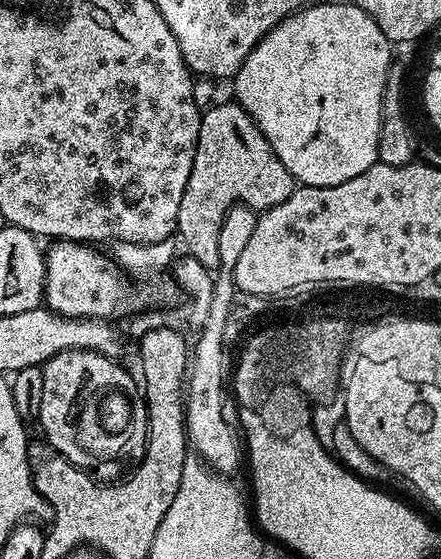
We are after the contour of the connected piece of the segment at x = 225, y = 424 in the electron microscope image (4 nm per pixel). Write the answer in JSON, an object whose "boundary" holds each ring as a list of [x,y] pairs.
{"boundary":[[[233,204],[222,216],[219,235],[220,268],[213,277],[211,308],[208,310],[208,320],[197,333],[198,341],[195,344],[193,341],[192,355],[188,360],[188,379],[184,384],[184,419],[189,447],[196,453],[199,461],[209,464],[215,472],[223,474],[236,471],[238,463],[241,460],[243,463],[244,460],[244,448],[240,443],[239,433],[236,428],[234,433],[234,428],[226,417],[226,400],[222,397],[228,392],[227,341],[224,339],[224,333],[236,295],[234,273],[231,270],[236,266],[240,253],[248,247],[248,238],[252,238],[252,233],[256,231],[258,218],[259,213],[246,204]]]}

